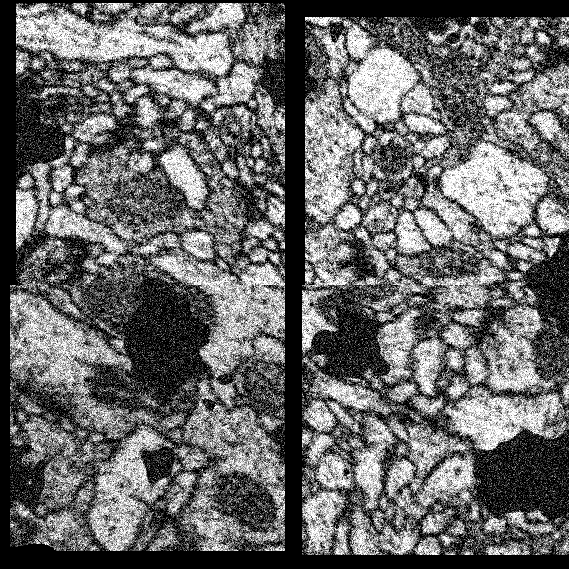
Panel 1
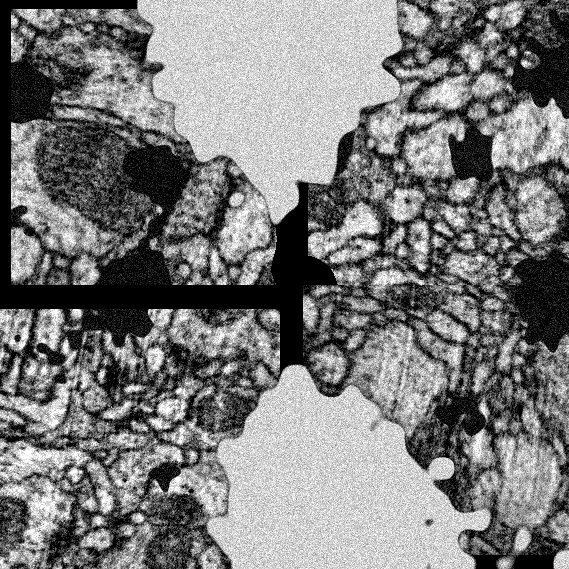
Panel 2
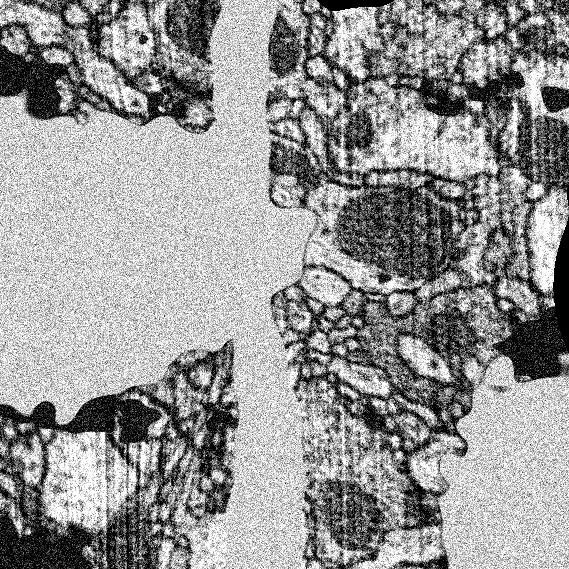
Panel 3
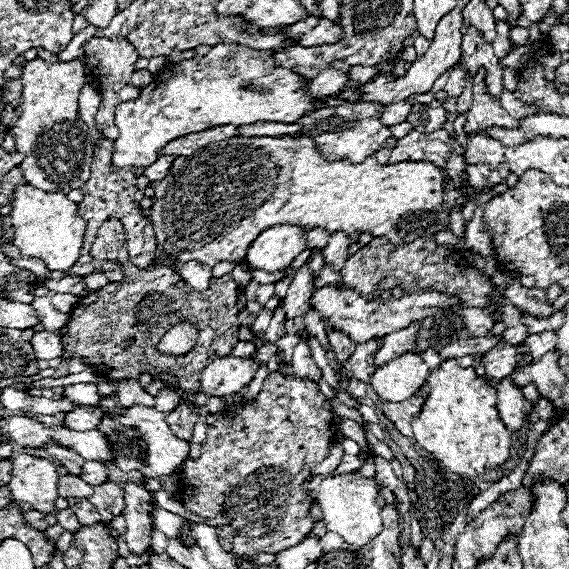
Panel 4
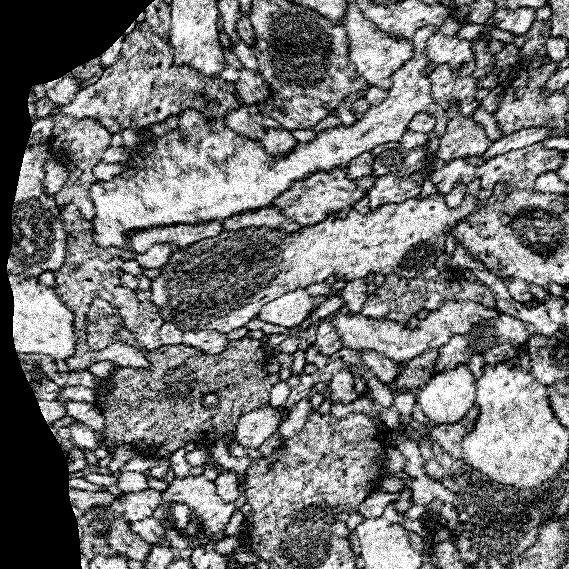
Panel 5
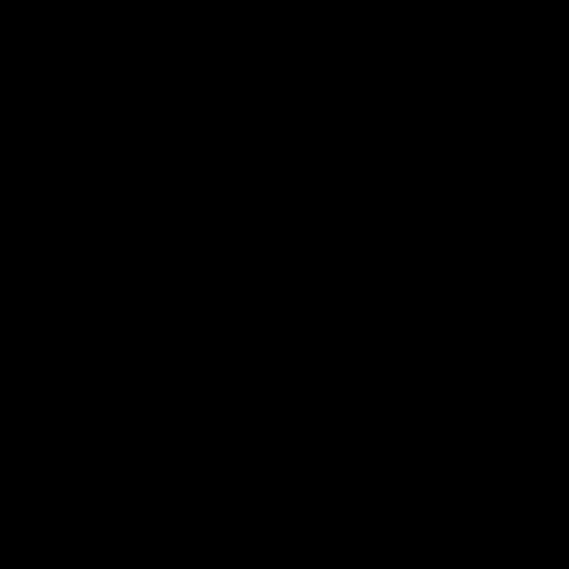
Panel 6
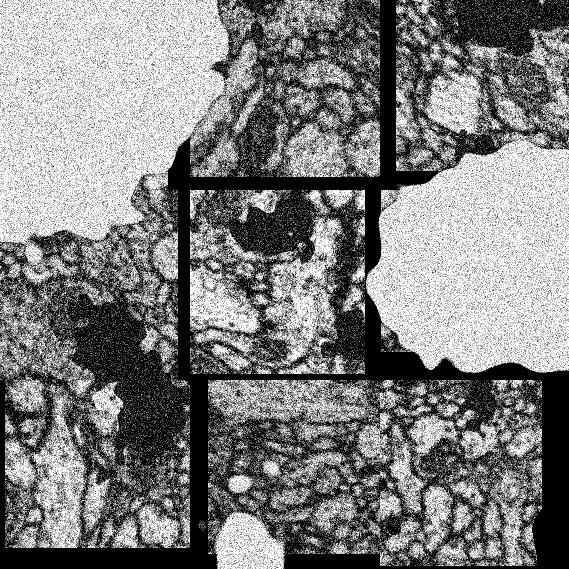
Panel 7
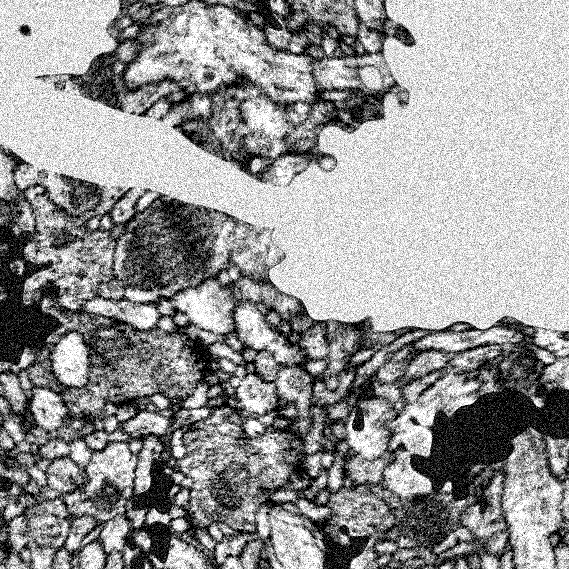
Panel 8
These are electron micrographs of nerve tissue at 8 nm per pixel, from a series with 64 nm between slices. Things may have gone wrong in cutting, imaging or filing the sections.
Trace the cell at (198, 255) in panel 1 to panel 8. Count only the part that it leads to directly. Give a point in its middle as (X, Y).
(142, 318)

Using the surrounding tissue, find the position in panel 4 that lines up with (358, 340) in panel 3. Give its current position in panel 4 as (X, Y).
(239, 329)

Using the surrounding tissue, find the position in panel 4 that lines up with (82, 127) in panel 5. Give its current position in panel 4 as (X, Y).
(113, 51)

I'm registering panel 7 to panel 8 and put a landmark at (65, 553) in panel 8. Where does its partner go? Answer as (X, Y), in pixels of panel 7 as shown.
(486, 509)

